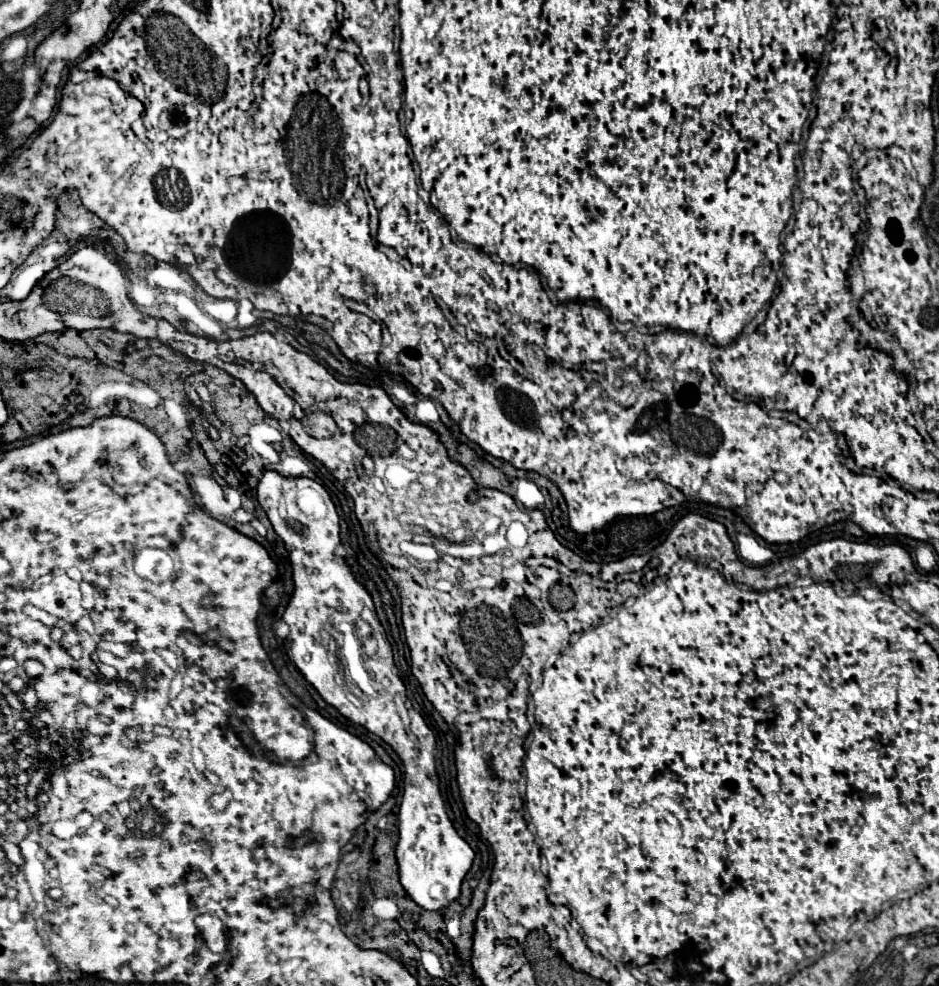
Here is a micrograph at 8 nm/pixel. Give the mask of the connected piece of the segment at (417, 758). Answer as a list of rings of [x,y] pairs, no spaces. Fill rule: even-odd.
[[[276,471],[262,473],[256,497],[276,535],[284,541],[292,563],[294,593],[282,613],[282,619],[290,627],[288,657],[328,705],[336,707],[352,723],[358,723],[384,739],[400,755],[406,775],[398,811],[398,881],[422,909],[442,911],[460,897],[460,885],[472,867],[474,851],[456,833],[446,815],[434,769],[434,734],[421,714],[408,711],[412,709],[408,699],[406,719],[396,713],[398,707],[394,705],[394,695],[405,694],[406,688],[398,675],[390,643],[377,618],[370,593],[354,581],[344,561],[334,557],[334,549],[340,545],[336,507],[328,491],[316,481],[308,477],[284,477]],[[364,605],[374,606],[364,608]],[[324,647],[328,647],[328,653],[324,653]]]

